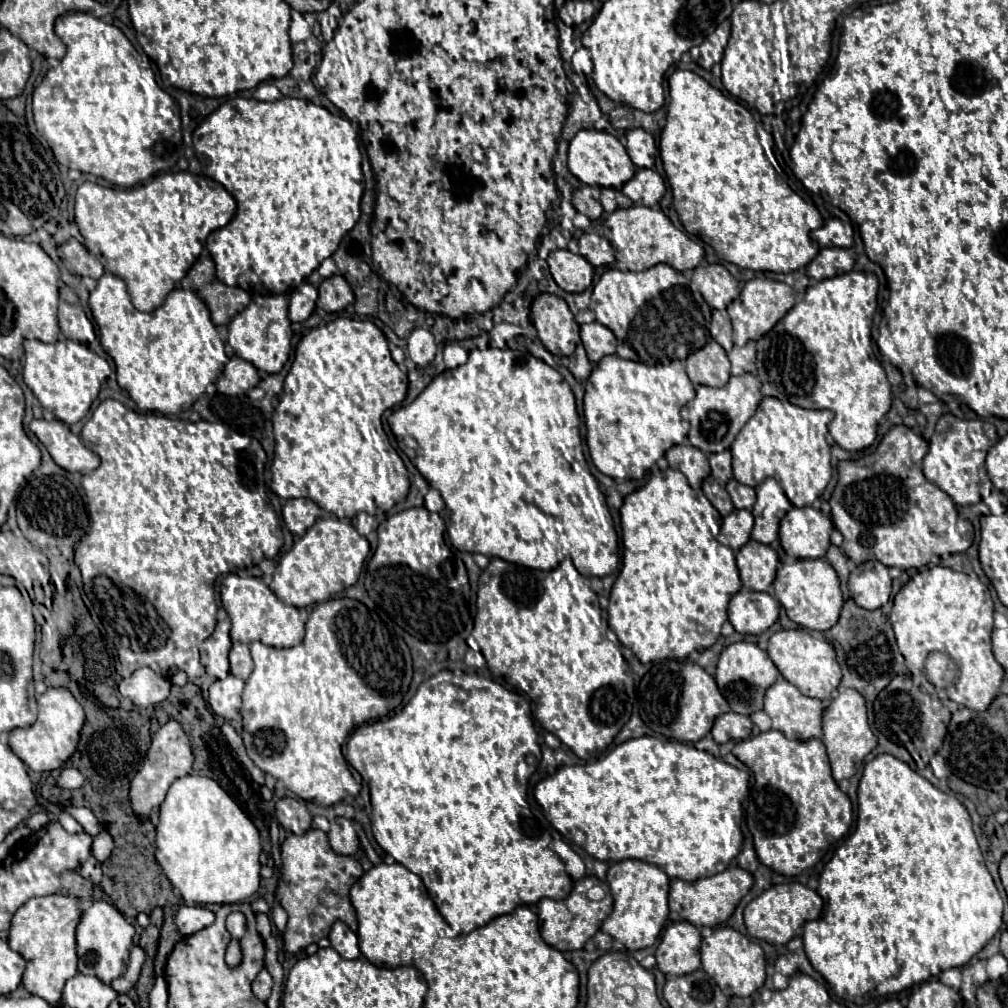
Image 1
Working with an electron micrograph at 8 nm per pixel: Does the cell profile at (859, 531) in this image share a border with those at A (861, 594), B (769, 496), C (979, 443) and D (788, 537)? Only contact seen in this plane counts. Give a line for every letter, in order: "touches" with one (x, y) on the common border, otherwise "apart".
A: touches (875, 559)
B: apart
C: touches (935, 483)
D: touches (832, 522)

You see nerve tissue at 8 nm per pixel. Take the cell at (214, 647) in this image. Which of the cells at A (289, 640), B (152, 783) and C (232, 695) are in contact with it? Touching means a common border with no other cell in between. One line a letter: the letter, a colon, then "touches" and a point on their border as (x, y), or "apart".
A: touches (230, 620)
B: apart
C: touches (222, 678)

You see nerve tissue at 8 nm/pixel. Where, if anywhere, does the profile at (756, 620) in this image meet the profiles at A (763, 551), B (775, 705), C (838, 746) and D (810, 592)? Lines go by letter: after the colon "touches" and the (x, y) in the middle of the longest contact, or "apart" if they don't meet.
A: touches (754, 590)
B: apart
C: apart
D: touches (776, 599)

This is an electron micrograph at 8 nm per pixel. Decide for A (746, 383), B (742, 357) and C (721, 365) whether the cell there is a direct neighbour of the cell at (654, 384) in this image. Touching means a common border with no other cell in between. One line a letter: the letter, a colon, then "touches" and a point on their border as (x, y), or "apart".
A: touches (683, 417)
B: apart
C: touches (688, 375)

